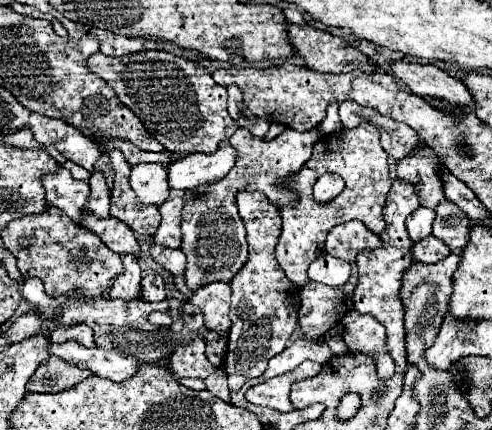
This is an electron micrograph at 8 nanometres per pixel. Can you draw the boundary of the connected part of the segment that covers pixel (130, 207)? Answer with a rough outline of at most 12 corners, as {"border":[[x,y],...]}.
{"border":[[120,167],[112,189],[110,215],[136,235],[152,237],[160,211],[144,205]]}

